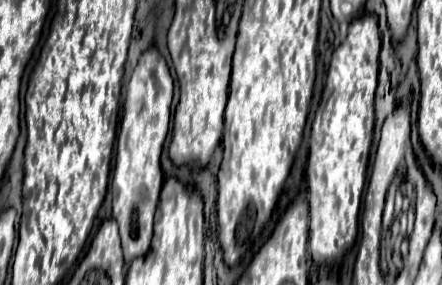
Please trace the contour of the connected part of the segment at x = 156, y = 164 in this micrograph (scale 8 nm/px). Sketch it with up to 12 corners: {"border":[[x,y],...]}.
{"border":[[155,47],[127,85],[113,217],[127,265],[151,245],[173,77]]}

